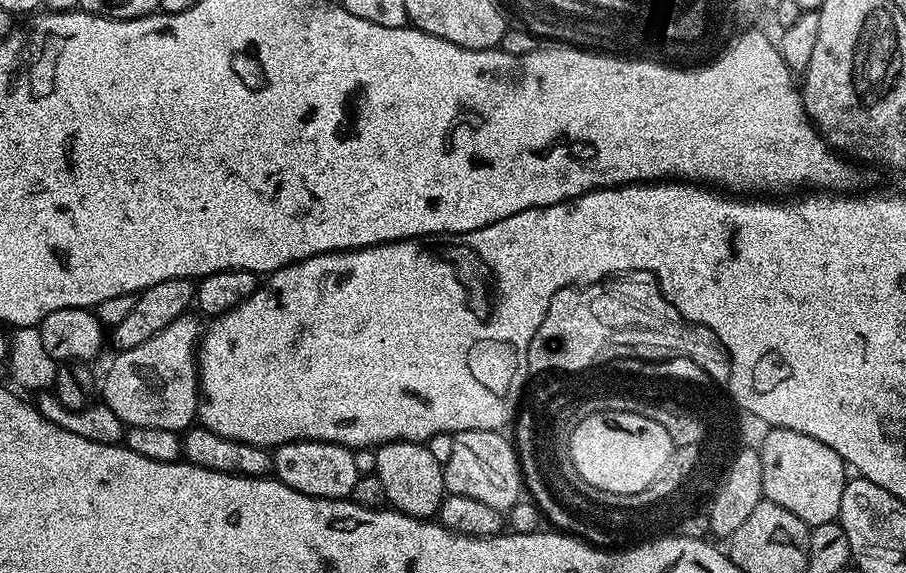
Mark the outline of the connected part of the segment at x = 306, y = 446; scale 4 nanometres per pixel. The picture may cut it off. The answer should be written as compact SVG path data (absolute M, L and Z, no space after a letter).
M295 440L280 444L273 449L272 466L275 479L290 486L299 493L311 497L343 500L351 497L359 480L359 472L354 463L353 451L338 443L321 440Z

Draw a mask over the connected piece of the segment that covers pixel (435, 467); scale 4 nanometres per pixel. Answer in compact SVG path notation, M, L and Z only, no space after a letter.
M392 440L376 448L376 471L386 486L388 504L407 516L432 518L439 513L440 504L444 501L444 466L430 454L427 443L414 440Z

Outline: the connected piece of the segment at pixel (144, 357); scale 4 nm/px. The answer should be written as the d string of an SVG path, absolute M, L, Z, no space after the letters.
M190 312L184 313L141 346L132 347L114 356L104 382L102 378L100 396L102 394L103 403L110 406L110 410L114 411L127 427L151 426L171 432L182 432L193 425L200 401L198 343L202 335L202 323L192 315Z

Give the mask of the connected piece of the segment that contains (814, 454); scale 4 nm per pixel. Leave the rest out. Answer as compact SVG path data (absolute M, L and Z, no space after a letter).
M772 428L758 451L762 458L762 486L764 499L790 510L800 521L809 526L836 520L842 506L842 490L846 483L844 459L833 448L798 434L798 430Z

